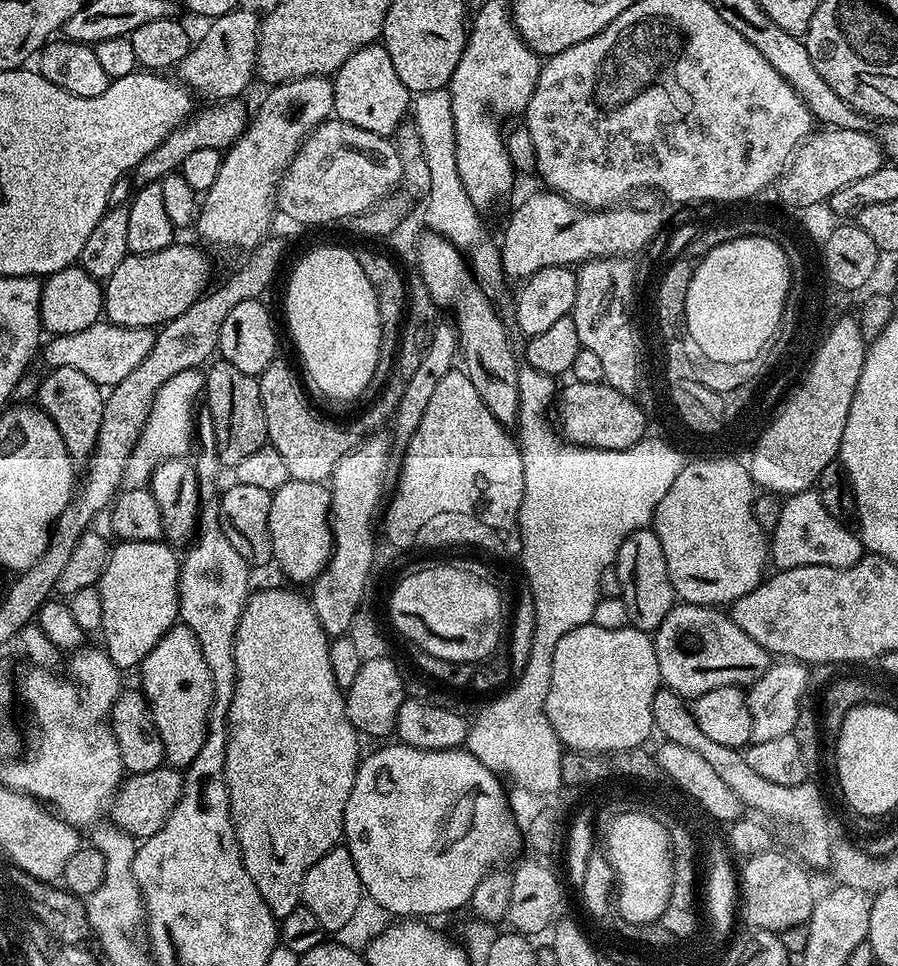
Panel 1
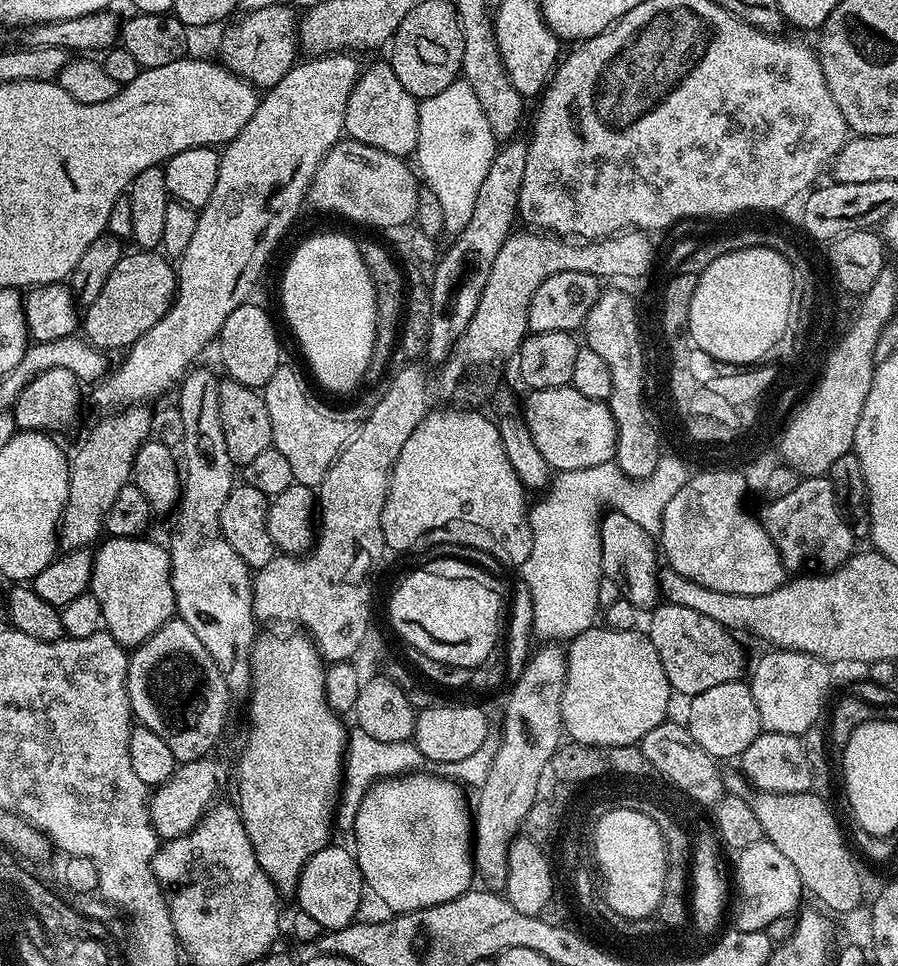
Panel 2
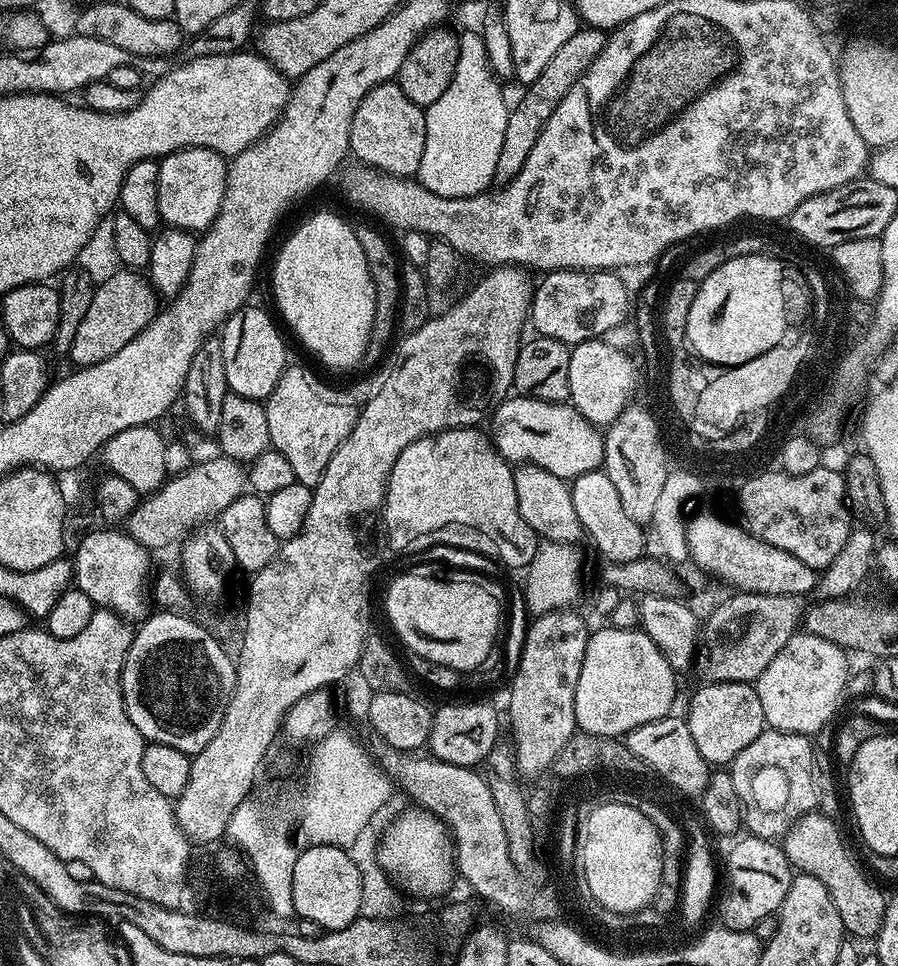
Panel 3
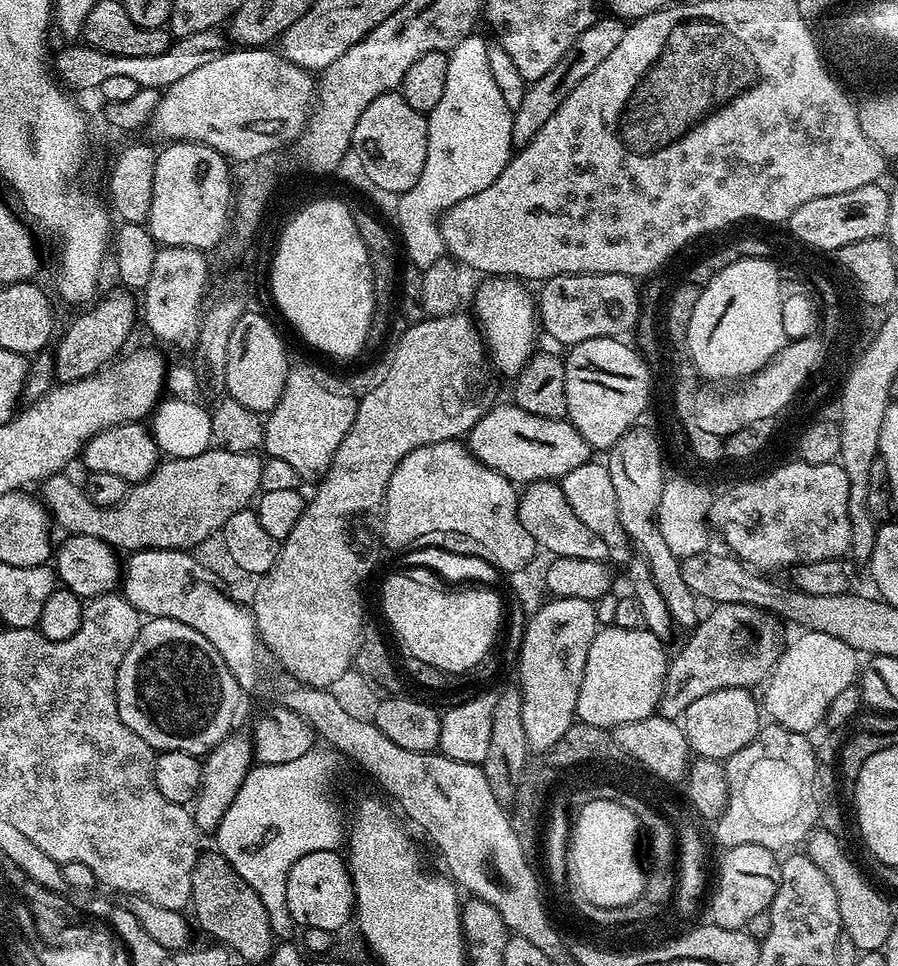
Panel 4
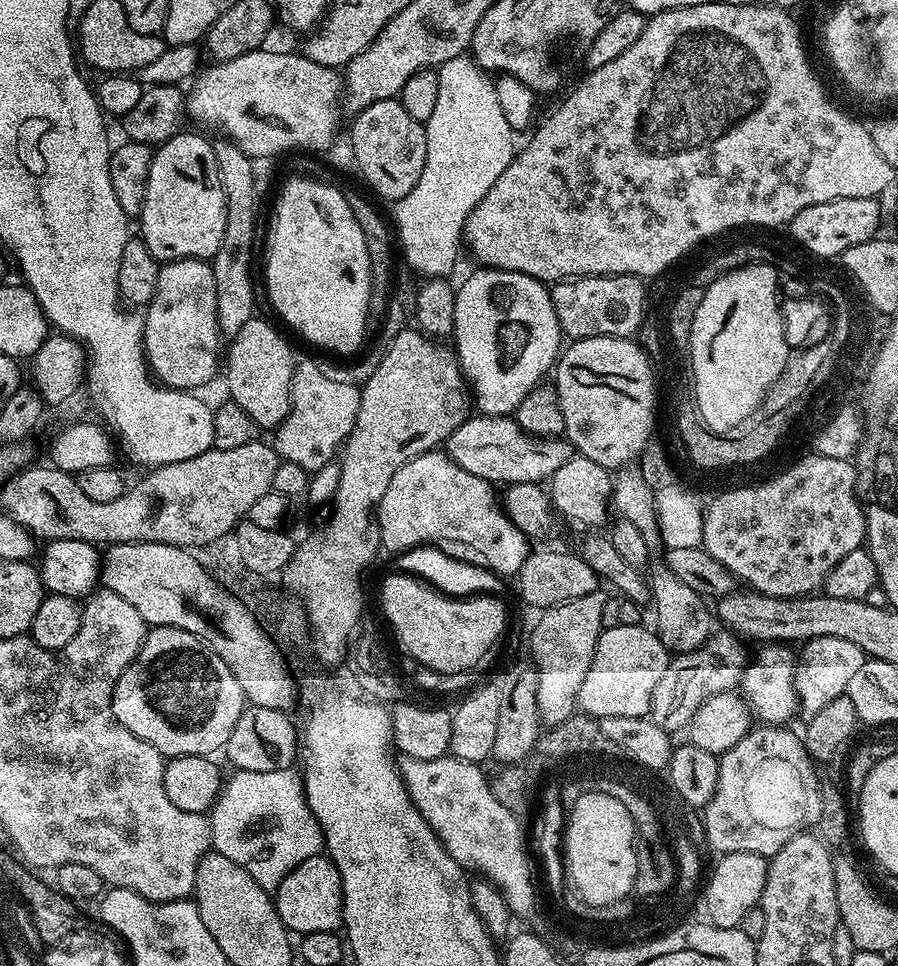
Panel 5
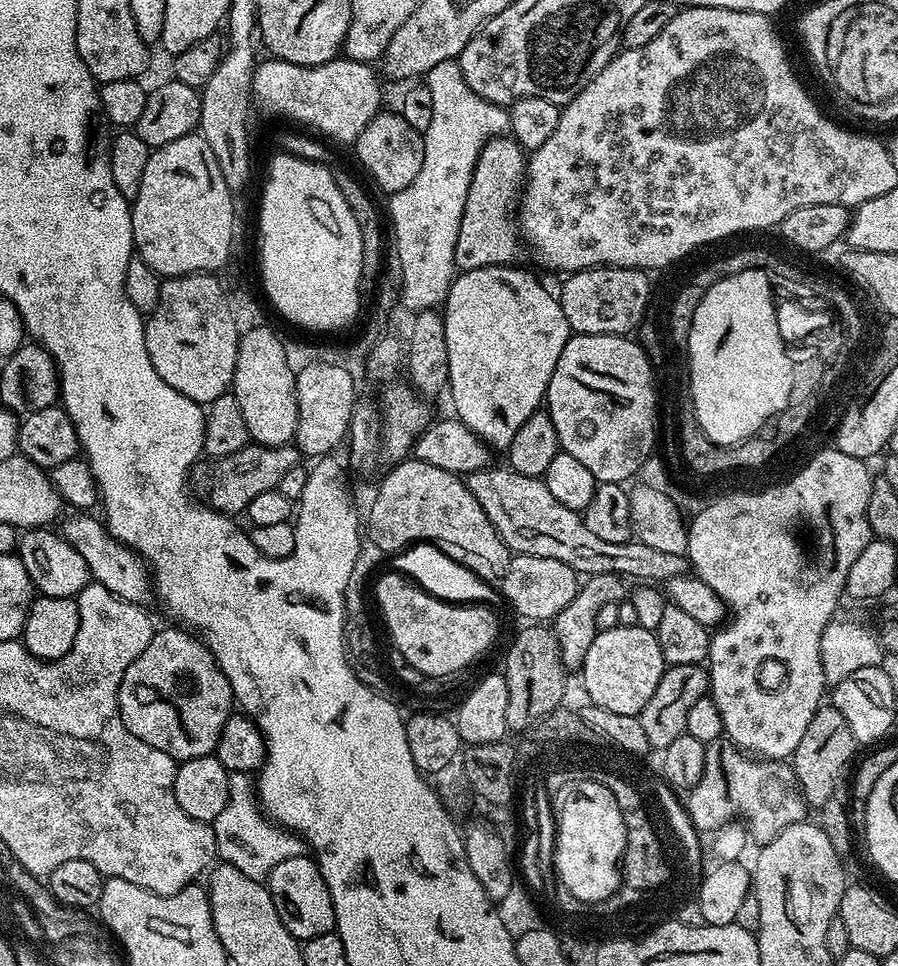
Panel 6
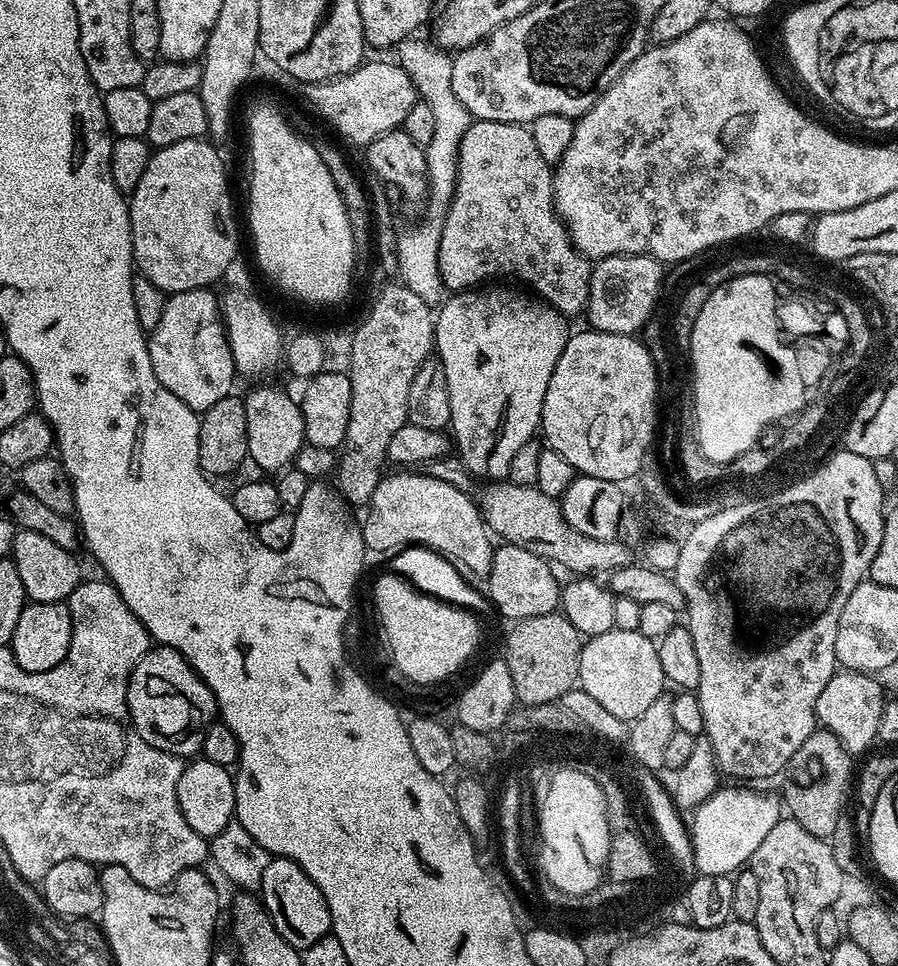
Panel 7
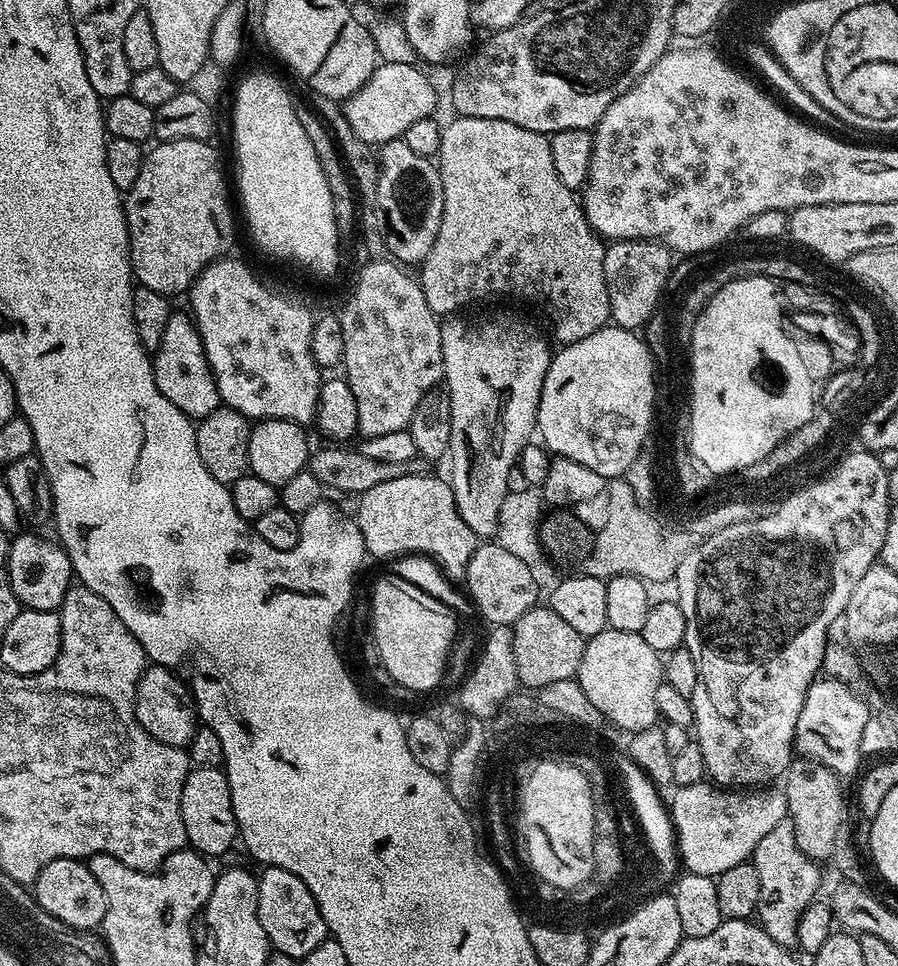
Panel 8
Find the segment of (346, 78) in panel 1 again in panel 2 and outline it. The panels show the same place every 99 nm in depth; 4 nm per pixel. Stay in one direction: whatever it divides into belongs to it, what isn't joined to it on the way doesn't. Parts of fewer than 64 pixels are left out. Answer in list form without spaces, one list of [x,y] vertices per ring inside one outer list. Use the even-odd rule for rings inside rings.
[[[391,63],[372,64],[369,68],[367,65],[346,102],[344,130],[347,139],[374,146],[386,154],[411,157],[418,142],[419,109],[416,97],[409,94],[402,82],[398,82],[398,74],[394,74]]]

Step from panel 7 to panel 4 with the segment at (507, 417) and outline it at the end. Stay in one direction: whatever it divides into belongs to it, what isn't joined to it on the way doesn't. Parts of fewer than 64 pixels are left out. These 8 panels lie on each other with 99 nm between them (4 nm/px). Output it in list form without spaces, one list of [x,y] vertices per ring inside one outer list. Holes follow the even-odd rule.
[[[494,276],[481,283],[474,297],[474,319],[484,337],[491,363],[509,378],[519,376],[528,359],[537,351],[538,304],[528,293],[529,285],[515,278]]]

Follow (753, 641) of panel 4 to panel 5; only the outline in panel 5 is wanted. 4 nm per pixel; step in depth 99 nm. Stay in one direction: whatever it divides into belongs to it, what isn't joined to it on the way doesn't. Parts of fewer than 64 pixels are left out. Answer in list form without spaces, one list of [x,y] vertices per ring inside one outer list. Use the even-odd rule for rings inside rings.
[[[716,630],[698,650],[673,655],[666,666],[666,674],[662,674],[662,682],[654,686],[650,719],[662,726],[662,730],[676,734],[679,728],[680,731],[687,729],[698,706],[702,706],[706,698],[739,689],[740,679],[750,664],[750,652],[748,656],[744,644],[735,632]]]

